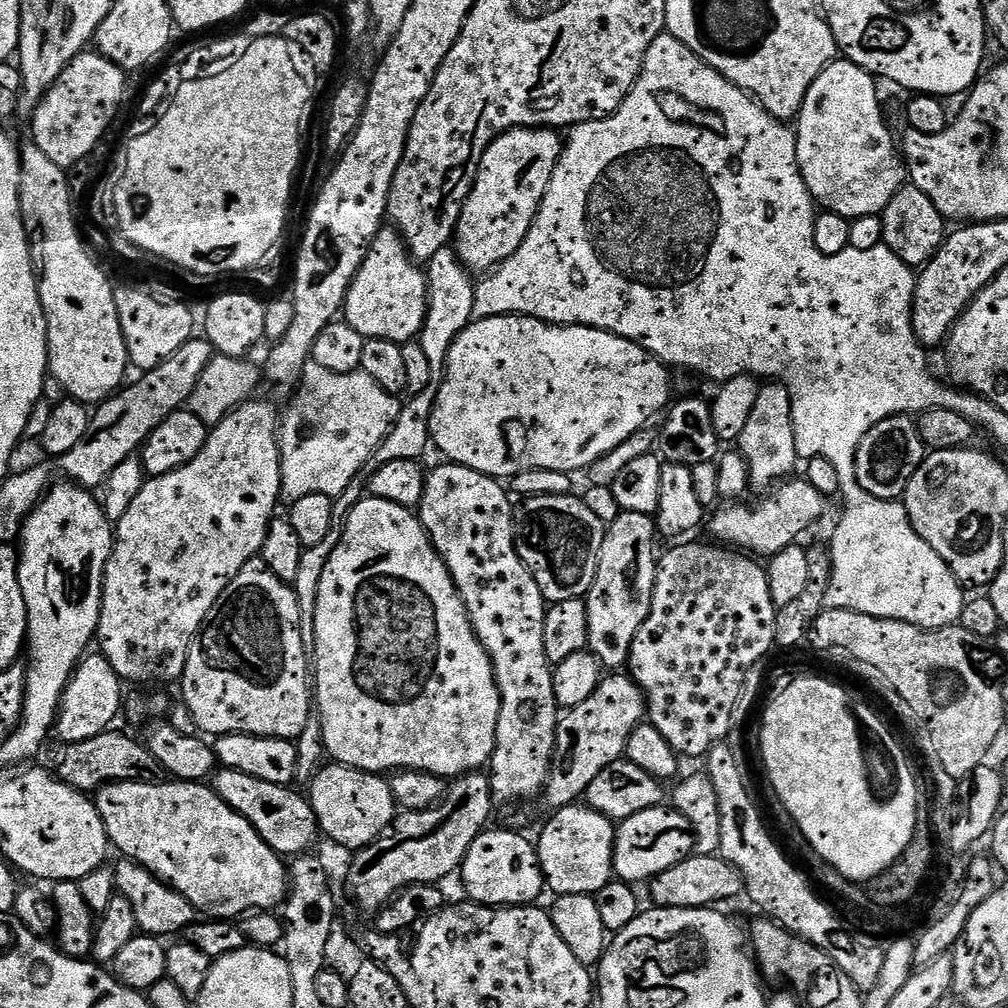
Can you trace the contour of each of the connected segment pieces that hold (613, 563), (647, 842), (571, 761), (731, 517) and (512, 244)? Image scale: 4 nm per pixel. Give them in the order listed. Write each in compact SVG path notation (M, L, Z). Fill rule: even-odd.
M621 512L612 524L607 525L596 577L586 597L587 651L598 657L605 669L620 670L627 665L634 638L652 609L652 591L658 567L656 540L658 529L655 519L646 514Z
M672 806L642 810L634 818L619 821L614 846L614 872L619 879L633 885L639 880L651 882L662 870L678 866L687 856L696 852L696 832L692 824Z
M608 674L600 685L582 702L582 706L567 709L556 725L556 751L552 753L552 769L544 785L543 799L548 799L549 809L566 808L587 793L590 782L614 761L624 756L630 734L646 716L644 691L628 674Z
M792 478L779 483L762 502L756 506L748 507L743 504L730 504L724 507L712 520L713 532L727 545L770 558L789 545L797 543L800 536L818 519L826 510L827 497L810 485L808 481Z
M511 128L510 131L503 132L484 151L474 186L464 200L454 237L456 252L469 272L487 274L499 268L501 262L510 258L510 254L514 254L518 246L522 246L534 218L540 212L540 204L544 201L544 195L550 186L550 178L554 174L556 163L560 161L564 146L565 141L561 133L551 128Z

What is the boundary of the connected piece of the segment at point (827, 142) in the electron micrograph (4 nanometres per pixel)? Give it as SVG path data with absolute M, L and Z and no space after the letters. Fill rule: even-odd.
M837 58L831 64L826 65L822 70L822 74L818 74L818 78L814 78L814 82L810 86L810 90L800 107L800 114L794 121L798 166L800 167L802 178L806 182L806 186L810 190L813 201L821 209L836 212L840 216L849 218L855 218L857 216L880 216L884 211L884 207L890 202L890 198L894 198L896 191L903 188L906 183L906 165L901 153L898 151L897 141L896 144L892 141L892 132L888 129L887 122L884 121L884 112L880 109L880 96L876 93L876 84L878 85L877 77L867 72L865 68L859 68L856 63L847 58Z

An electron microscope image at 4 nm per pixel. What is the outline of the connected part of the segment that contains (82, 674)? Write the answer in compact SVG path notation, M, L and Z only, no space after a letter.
M103 654L85 655L76 665L70 682L64 691L60 703L60 713L56 716L55 735L64 739L65 745L74 742L86 742L86 738L94 738L98 734L109 731L120 712L120 703L124 700L124 688L120 676L110 666L110 662Z

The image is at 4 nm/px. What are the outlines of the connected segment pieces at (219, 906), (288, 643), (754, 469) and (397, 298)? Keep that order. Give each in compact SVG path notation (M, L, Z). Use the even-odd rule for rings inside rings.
M127 780L121 784L104 785L103 788L95 793L94 803L104 823L104 829L108 831L111 847L115 851L117 848L120 851L119 855L121 857L129 860L137 860L142 867L153 872L162 883L173 888L178 894L182 894L182 898L190 901L197 913L203 914L208 918L235 921L237 918L243 917L245 914L251 914L257 910L279 909L285 903L286 897L290 892L290 872L286 867L285 861L261 838L258 830L254 830L254 826L250 826L250 822L246 822L246 818L242 818L242 814L235 812L207 783L165 782L163 784L135 784Z
M257 558L246 562L246 566L242 566L239 574L232 579L230 586L226 586L226 590L222 590L222 594L216 605L210 610L199 636L193 640L190 646L184 674L178 684L178 687L184 691L182 702L190 710L190 714L194 714L194 722L201 733L209 732L209 734L204 734L212 738L230 734L246 734L247 736L269 736L279 740L295 741L296 737L302 734L302 730L306 730L306 722L314 715L314 688L310 683L310 653L302 646L302 630L300 629L302 601L296 597L296 592L292 588L295 587L291 583L279 580L266 566L266 562Z
M768 382L761 387L758 402L754 402L754 411L743 428L738 441L738 451L747 462L749 483L753 489L769 489L787 479L800 459L794 446L794 422L792 421L792 403L788 389L779 382Z
M392 226L381 227L374 242L364 255L359 272L348 287L342 314L345 323L354 327L365 339L409 343L419 337L428 309L428 281L423 269L412 259L403 236Z

